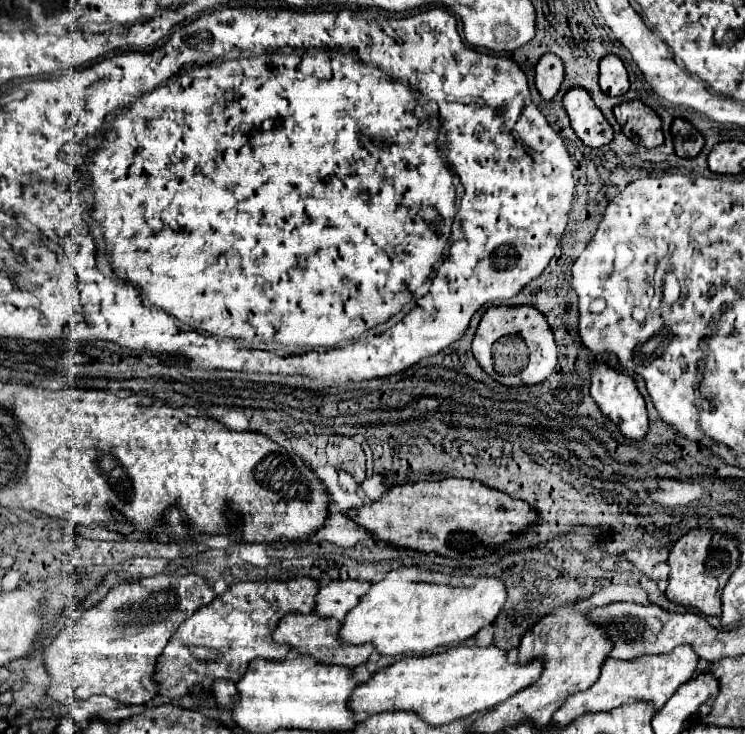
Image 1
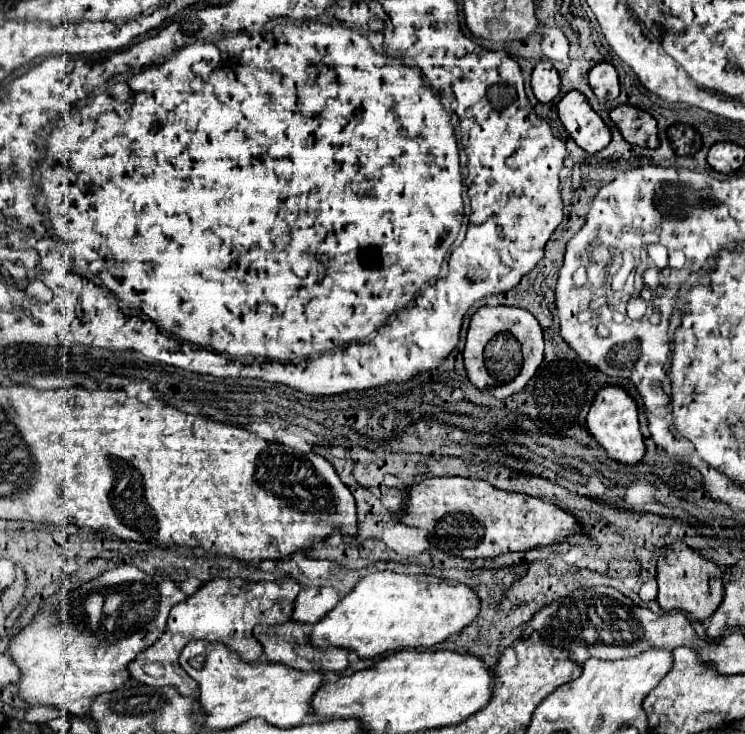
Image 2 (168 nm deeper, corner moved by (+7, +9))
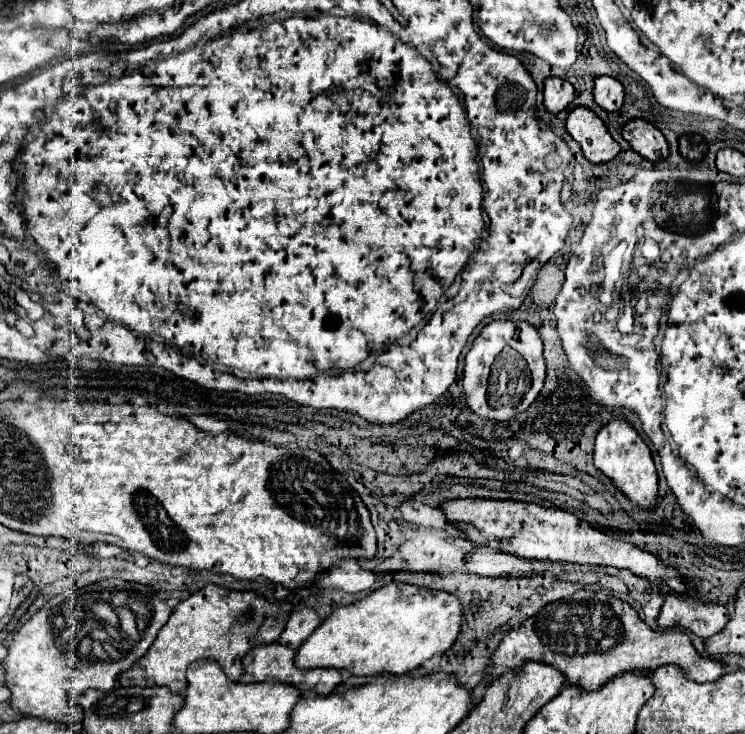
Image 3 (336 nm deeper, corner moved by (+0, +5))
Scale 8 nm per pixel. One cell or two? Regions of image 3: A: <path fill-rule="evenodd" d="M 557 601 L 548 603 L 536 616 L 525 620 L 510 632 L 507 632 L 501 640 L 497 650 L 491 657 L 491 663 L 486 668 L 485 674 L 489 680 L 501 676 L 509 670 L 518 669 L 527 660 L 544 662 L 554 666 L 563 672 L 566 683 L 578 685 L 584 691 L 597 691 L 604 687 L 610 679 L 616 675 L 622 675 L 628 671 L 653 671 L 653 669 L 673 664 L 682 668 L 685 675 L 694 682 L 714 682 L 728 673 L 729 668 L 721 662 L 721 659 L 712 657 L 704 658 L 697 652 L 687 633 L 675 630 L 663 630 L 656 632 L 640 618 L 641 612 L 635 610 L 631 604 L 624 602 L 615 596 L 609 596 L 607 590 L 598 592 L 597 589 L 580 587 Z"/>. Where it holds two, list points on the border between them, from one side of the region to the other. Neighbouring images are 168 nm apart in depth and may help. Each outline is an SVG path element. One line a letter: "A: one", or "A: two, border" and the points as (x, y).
A: one

